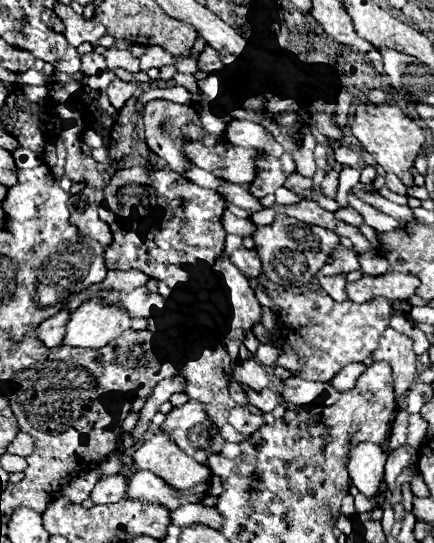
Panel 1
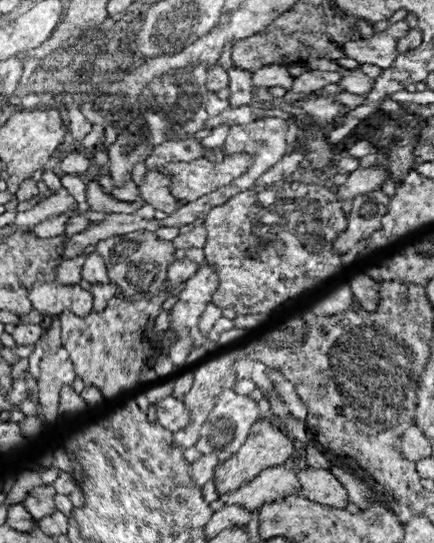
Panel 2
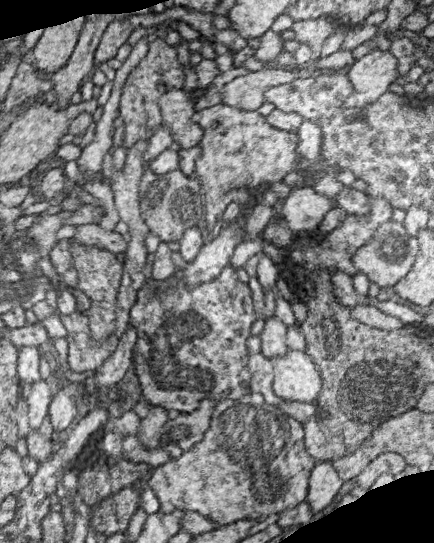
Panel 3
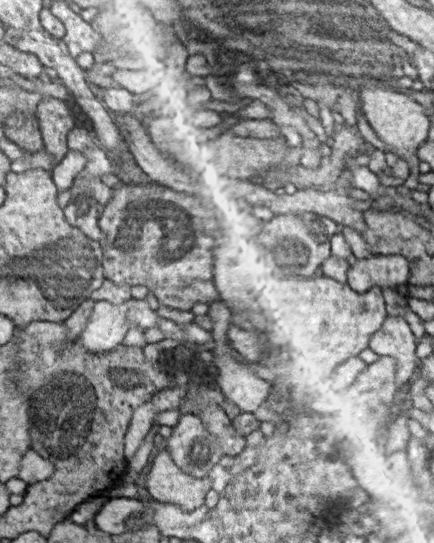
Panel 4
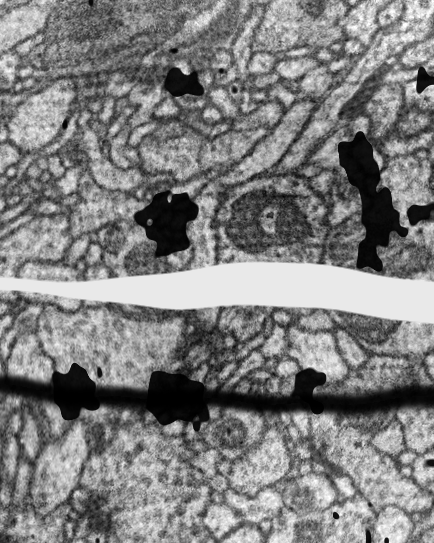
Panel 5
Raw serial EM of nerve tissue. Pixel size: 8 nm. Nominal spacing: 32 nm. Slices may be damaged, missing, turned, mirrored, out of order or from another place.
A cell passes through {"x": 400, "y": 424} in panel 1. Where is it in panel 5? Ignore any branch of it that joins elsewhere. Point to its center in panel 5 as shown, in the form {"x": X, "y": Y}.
{"x": 29, "y": 439}

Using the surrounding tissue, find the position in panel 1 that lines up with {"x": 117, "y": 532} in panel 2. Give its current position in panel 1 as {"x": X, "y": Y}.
{"x": 304, "y": 540}

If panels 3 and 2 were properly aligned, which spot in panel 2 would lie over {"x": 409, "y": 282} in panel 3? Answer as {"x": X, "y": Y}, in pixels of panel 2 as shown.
{"x": 258, "y": 435}

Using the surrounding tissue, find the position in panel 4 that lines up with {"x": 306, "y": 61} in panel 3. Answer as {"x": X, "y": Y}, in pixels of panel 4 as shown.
{"x": 412, "y": 402}

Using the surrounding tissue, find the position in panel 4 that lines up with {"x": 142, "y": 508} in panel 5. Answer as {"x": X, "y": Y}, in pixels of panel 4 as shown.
{"x": 276, "y": 514}

